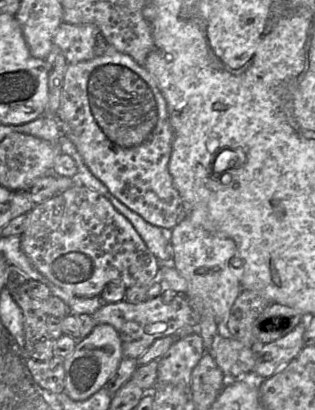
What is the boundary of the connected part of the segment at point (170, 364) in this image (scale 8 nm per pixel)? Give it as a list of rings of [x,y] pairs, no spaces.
[[[198,333],[179,339],[158,359],[156,385],[173,384],[189,389],[192,370],[204,353],[203,341]]]

